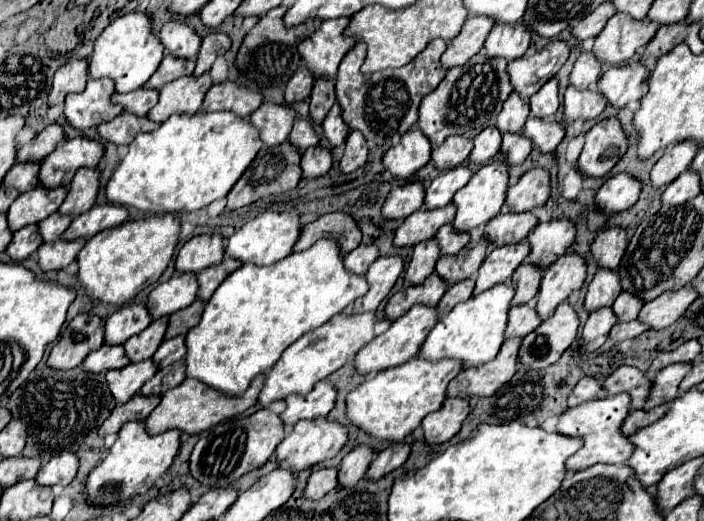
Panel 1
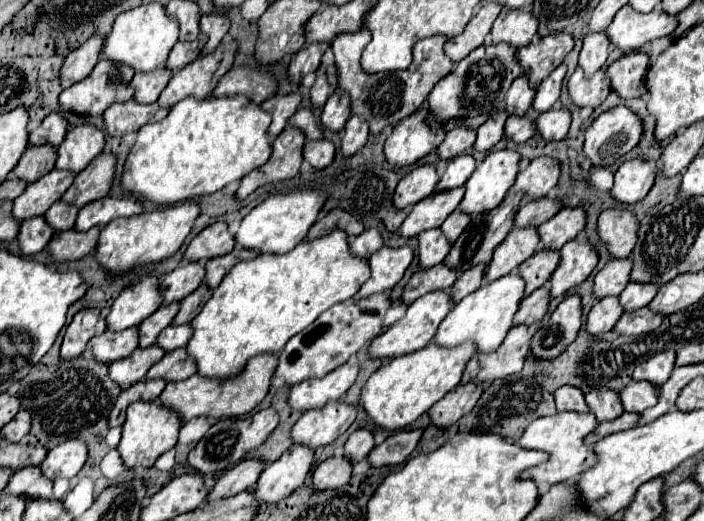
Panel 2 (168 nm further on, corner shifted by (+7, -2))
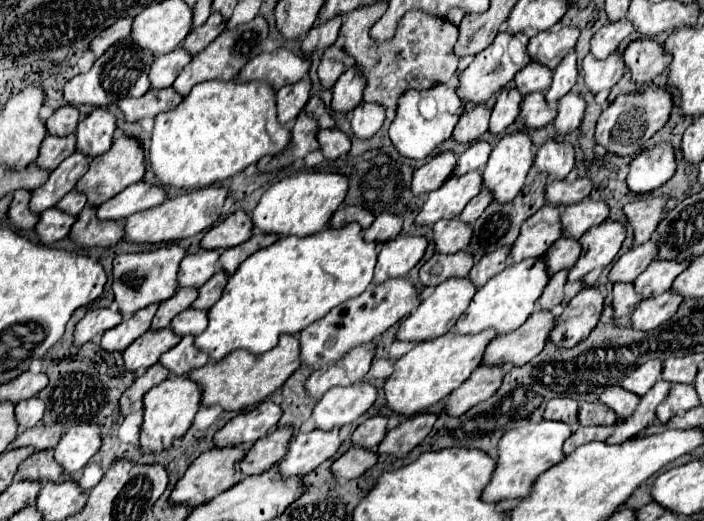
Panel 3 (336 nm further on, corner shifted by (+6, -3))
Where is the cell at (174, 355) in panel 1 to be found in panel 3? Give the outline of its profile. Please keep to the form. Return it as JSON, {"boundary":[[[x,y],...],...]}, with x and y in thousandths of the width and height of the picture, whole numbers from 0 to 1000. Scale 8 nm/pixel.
{"boundary":[[[264,591],[259,595],[244,618],[241,630],[253,641],[253,645],[281,645],[293,633],[293,595],[278,595],[278,591]]]}

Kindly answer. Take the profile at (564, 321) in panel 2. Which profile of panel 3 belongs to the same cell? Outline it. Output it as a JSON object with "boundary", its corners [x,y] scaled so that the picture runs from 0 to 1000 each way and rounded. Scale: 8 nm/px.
{"boundary":[[[844,549],[827,553],[790,614],[790,626],[781,637],[781,653],[793,668],[815,668],[835,645],[835,637],[844,633],[855,595],[858,564]]]}

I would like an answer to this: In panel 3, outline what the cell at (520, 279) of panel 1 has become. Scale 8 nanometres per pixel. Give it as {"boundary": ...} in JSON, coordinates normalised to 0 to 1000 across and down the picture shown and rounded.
{"boundary":[[[795,457],[795,461],[790,461],[778,476],[778,484],[773,488],[773,499],[778,507],[781,526],[790,526],[798,514],[813,514],[818,507],[824,484],[827,484],[824,461],[815,461],[815,457]]]}

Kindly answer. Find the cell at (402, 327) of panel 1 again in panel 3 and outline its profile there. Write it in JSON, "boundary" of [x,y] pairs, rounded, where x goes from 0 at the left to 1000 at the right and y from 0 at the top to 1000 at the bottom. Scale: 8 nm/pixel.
{"boundary":[[[639,534],[634,541],[628,541],[625,549],[619,549],[616,564],[608,568],[565,630],[565,641],[563,649],[565,653],[614,653],[614,649],[622,649],[628,641],[634,641],[636,633],[645,630],[648,614],[659,603],[659,595],[665,591],[670,568],[676,564],[676,553],[673,545],[668,545],[662,534]]]}

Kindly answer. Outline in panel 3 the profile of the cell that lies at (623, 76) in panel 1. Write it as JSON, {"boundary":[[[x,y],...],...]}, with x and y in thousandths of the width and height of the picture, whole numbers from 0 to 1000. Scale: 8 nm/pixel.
{"boundary":[[[906,73],[886,96],[886,115],[903,161],[920,161],[929,146],[952,127],[952,107],[929,73]]]}

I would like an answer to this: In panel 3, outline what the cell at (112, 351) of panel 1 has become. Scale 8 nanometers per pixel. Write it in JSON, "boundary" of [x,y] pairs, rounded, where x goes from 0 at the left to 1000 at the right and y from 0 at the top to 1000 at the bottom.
{"boundary":[[[213,583],[213,591],[202,591],[190,607],[176,610],[168,626],[162,626],[145,645],[142,664],[151,676],[176,676],[179,664],[185,664],[196,645],[202,645],[213,630],[222,595],[224,583]]]}

